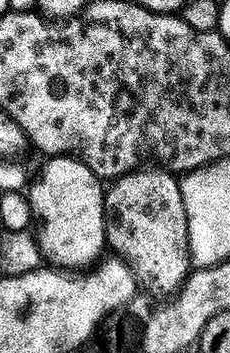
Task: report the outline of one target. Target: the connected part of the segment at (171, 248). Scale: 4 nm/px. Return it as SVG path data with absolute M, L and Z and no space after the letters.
M165 169L142 170L123 174L119 178L122 180L105 192L106 242L109 250L128 264L143 288L151 287L170 297L181 291L192 272L190 226L182 184Z

